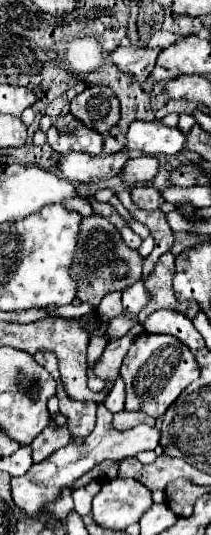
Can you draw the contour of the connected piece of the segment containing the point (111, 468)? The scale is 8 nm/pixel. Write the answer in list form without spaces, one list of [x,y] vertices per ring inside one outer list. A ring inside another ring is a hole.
[[[106,460],[106,462],[100,462],[98,466],[94,466],[94,470],[86,472],[78,482],[74,482],[74,490],[86,486],[86,484],[92,482],[92,480],[106,482],[106,480],[112,480],[112,478],[116,478],[116,476],[118,476],[118,462],[110,462],[110,460]]]

